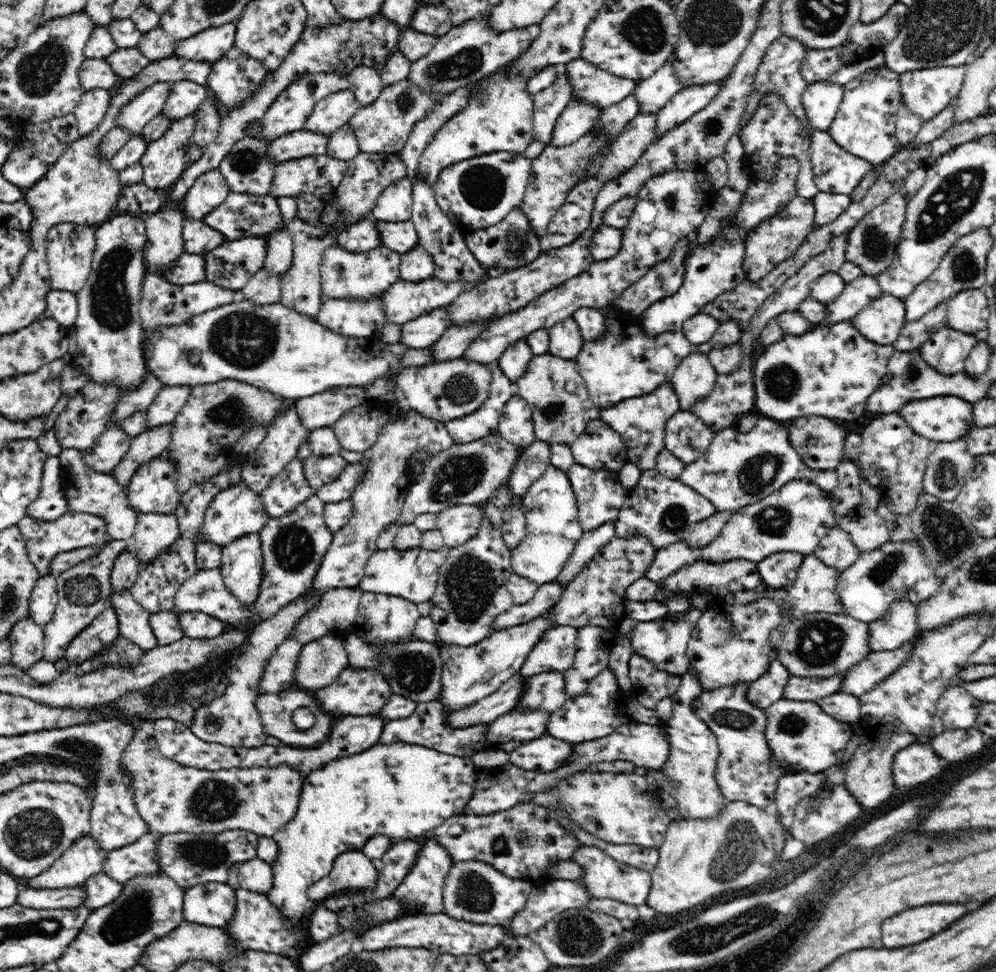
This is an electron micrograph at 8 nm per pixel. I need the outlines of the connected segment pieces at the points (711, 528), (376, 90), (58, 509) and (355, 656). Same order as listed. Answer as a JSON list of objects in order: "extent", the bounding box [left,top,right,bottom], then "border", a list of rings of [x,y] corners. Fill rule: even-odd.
[{"extent":[683,510,732,548],"border":[[[716,510],[712,516],[696,522],[684,533],[683,539],[696,548],[702,548],[710,544],[724,528],[724,525],[730,520],[732,512],[728,510]]]},{"extent":[347,64,384,106],"border":[[[363,64],[356,66],[347,74],[349,89],[355,94],[358,103],[362,106],[370,105],[384,88],[377,67],[368,67]]]},{"extent":[27,456,69,522],"border":[[[49,456],[44,463],[40,494],[28,505],[27,514],[41,521],[52,522],[69,511],[62,474],[60,459]]]},{"extent":[341,633,442,703],"border":[[[350,633],[341,635],[344,649],[348,656],[348,667],[352,671],[374,669],[386,678],[392,695],[400,695],[415,703],[425,703],[436,700],[440,694],[440,674],[442,674],[442,659],[439,648],[434,643],[412,638],[408,641],[388,644],[385,648],[377,648],[364,643],[360,637]]]}]

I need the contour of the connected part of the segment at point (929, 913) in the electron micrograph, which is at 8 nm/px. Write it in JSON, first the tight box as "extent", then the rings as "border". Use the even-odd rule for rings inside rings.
{"extent":[881,904,966,947],"border":[[[932,904],[899,912],[881,924],[882,947],[907,947],[924,942],[966,914],[962,904]]]}

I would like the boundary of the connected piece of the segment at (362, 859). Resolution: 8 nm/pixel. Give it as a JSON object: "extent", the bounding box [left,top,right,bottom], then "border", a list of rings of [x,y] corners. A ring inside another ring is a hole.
{"extent":[306,850,378,902],"border":[[[350,850],[338,854],[330,872],[309,886],[306,896],[321,902],[341,890],[369,891],[376,886],[376,880],[378,880],[378,872],[372,866],[371,858],[361,850]]]}

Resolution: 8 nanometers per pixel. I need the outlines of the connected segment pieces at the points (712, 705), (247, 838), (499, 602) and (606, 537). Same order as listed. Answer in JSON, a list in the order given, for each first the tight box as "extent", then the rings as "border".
[{"extent":[692,683,786,815],"border":[[[748,683],[704,691],[692,702],[692,711],[708,725],[708,729],[716,737],[720,754],[715,768],[715,779],[722,796],[728,803],[746,801],[758,809],[764,809],[768,815],[776,815],[774,790],[778,778],[786,775],[786,767],[770,763],[770,748],[764,737],[767,717],[764,710],[746,701],[746,690]]]},{"extent":[156,830,259,889],"border":[[[224,830],[224,832],[172,832],[172,834],[157,834],[156,856],[159,868],[183,889],[192,888],[196,884],[206,882],[226,883],[229,869],[256,857],[256,842],[259,836],[248,830]]]},{"extent":[428,516,514,647],"border":[[[484,516],[476,536],[449,549],[446,562],[440,567],[437,588],[429,601],[431,610],[428,616],[436,625],[437,639],[446,645],[470,647],[490,636],[495,631],[496,618],[514,605],[506,589],[512,575],[511,552],[502,533],[494,529]]]},{"extent":[558,523,616,588],"border":[[[614,523],[603,524],[594,530],[583,532],[582,538],[576,543],[570,558],[558,575],[558,583],[566,588],[576,578],[576,574],[594,558],[594,554],[613,538],[616,538]]]}]

